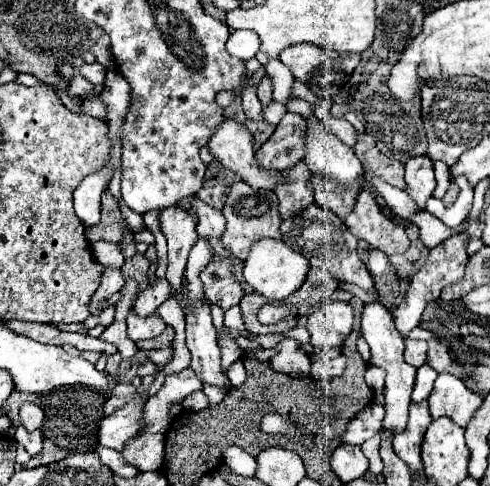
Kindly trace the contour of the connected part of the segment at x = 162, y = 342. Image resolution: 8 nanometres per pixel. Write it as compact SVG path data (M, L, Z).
M167 326L167 328L163 330L163 334L159 334L157 338L137 342L137 348L153 348L153 350L159 350L159 348L167 348L167 346L171 346L171 340L173 340L173 328Z

